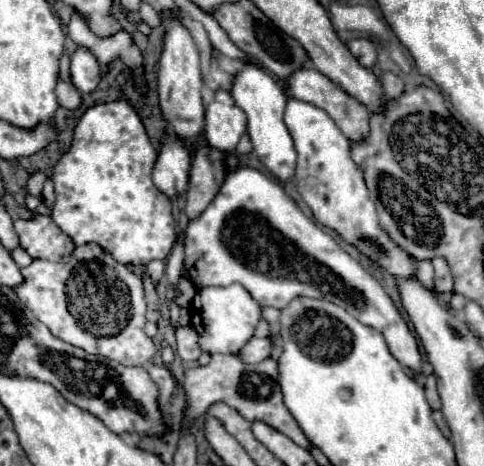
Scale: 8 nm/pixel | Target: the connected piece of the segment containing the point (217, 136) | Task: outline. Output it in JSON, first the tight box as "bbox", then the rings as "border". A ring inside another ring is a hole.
{"bbox":[205,90,245,154],"border":[[[217,90],[205,112],[205,140],[209,146],[231,154],[245,132],[245,112],[235,104],[231,92]]]}

